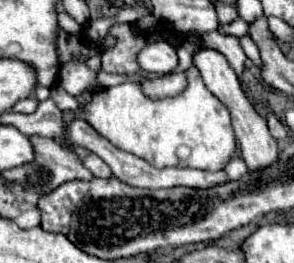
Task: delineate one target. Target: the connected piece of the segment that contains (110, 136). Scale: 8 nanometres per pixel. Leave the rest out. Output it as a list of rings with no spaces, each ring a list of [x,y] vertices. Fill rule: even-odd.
[[[196,68],[186,70],[188,88],[176,98],[150,100],[142,94],[134,82],[124,82],[112,88],[100,88],[92,94],[92,100],[82,104],[78,112],[64,112],[66,122],[70,118],[82,118],[90,122],[98,134],[110,144],[134,154],[152,166],[178,166],[218,172],[226,166],[236,150],[236,138],[230,124],[228,108],[204,86]]]

